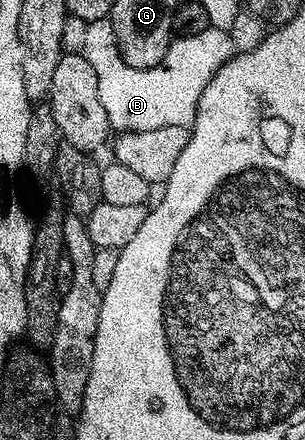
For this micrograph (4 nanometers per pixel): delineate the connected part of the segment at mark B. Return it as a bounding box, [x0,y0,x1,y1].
[83,17,200,132]

